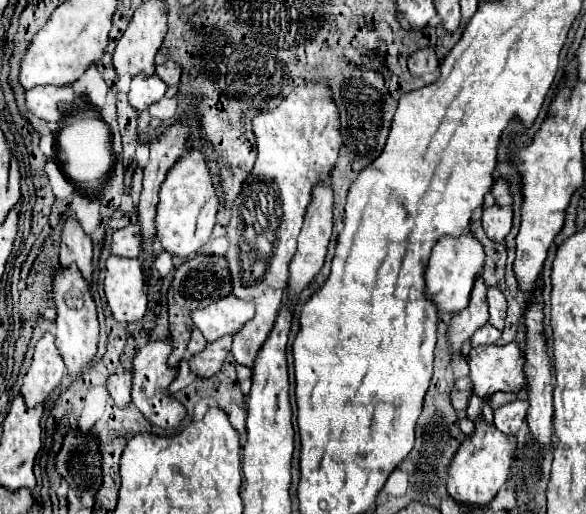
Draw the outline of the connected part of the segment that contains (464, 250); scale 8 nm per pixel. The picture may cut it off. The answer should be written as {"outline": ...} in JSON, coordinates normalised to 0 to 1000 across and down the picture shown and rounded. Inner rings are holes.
{"outline":[[[802,449],[788,453],[785,461],[754,461],[741,477],[724,543],[727,543],[730,582],[747,593],[747,609],[751,613],[782,609],[782,605],[788,605],[799,593],[809,547],[826,527],[826,508],[829,508],[826,477]]]}

